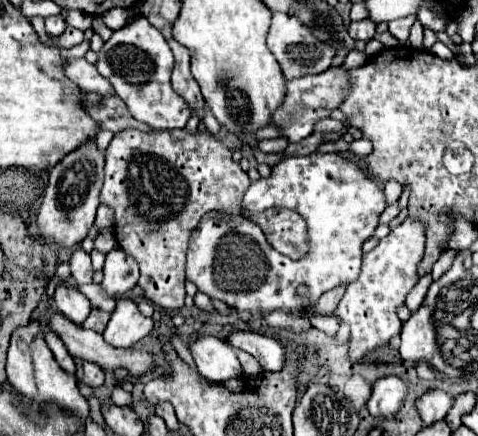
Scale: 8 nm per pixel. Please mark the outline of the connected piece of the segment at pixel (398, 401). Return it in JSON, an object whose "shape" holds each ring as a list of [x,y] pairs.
{"shape":[[[396,376],[380,378],[372,386],[372,396],[368,400],[368,410],[374,418],[396,416],[404,398],[406,398],[406,394],[408,394],[408,386],[400,378],[396,378]]]}

